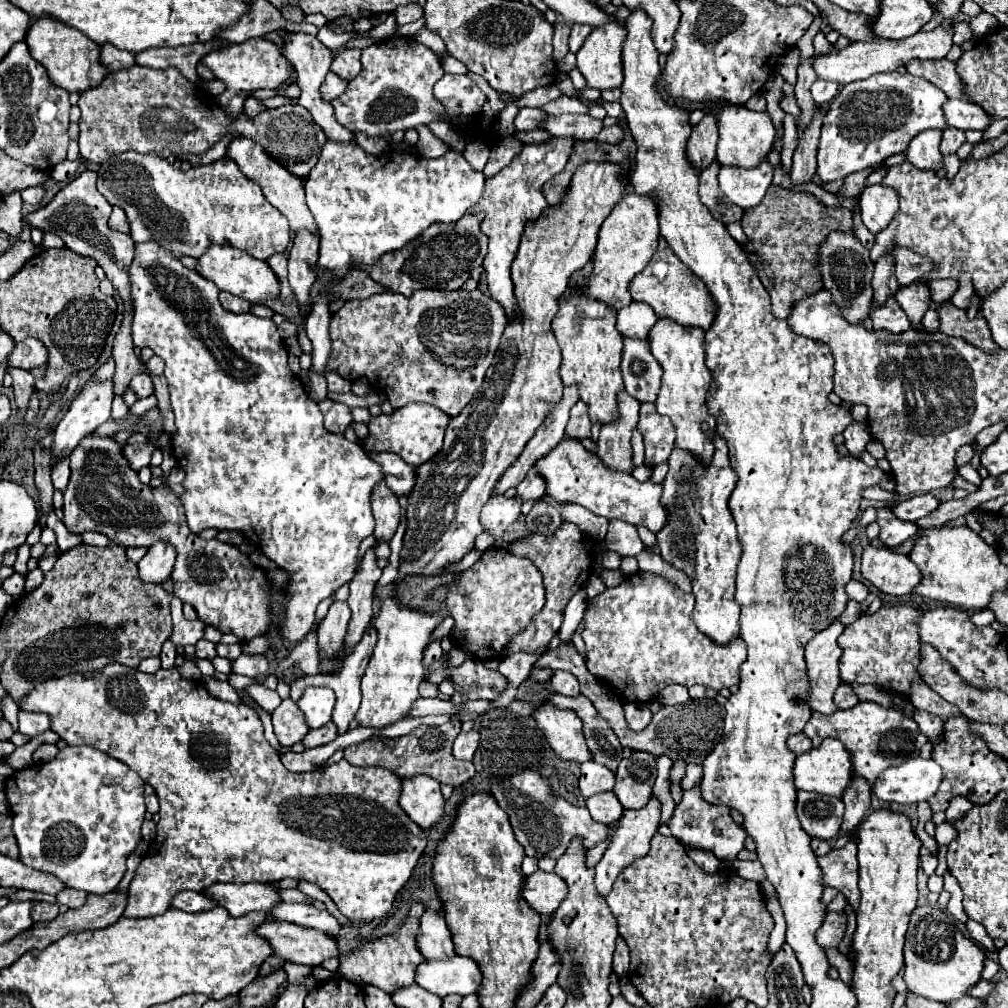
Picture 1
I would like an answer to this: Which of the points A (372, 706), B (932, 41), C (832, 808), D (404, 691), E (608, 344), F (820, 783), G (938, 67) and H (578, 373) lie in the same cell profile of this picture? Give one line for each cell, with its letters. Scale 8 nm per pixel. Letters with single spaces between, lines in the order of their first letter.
A D
B
C
E H
F
G

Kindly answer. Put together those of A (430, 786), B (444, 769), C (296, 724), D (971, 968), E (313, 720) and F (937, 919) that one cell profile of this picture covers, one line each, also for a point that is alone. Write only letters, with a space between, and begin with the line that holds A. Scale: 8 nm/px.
A
B
C
D F
E

